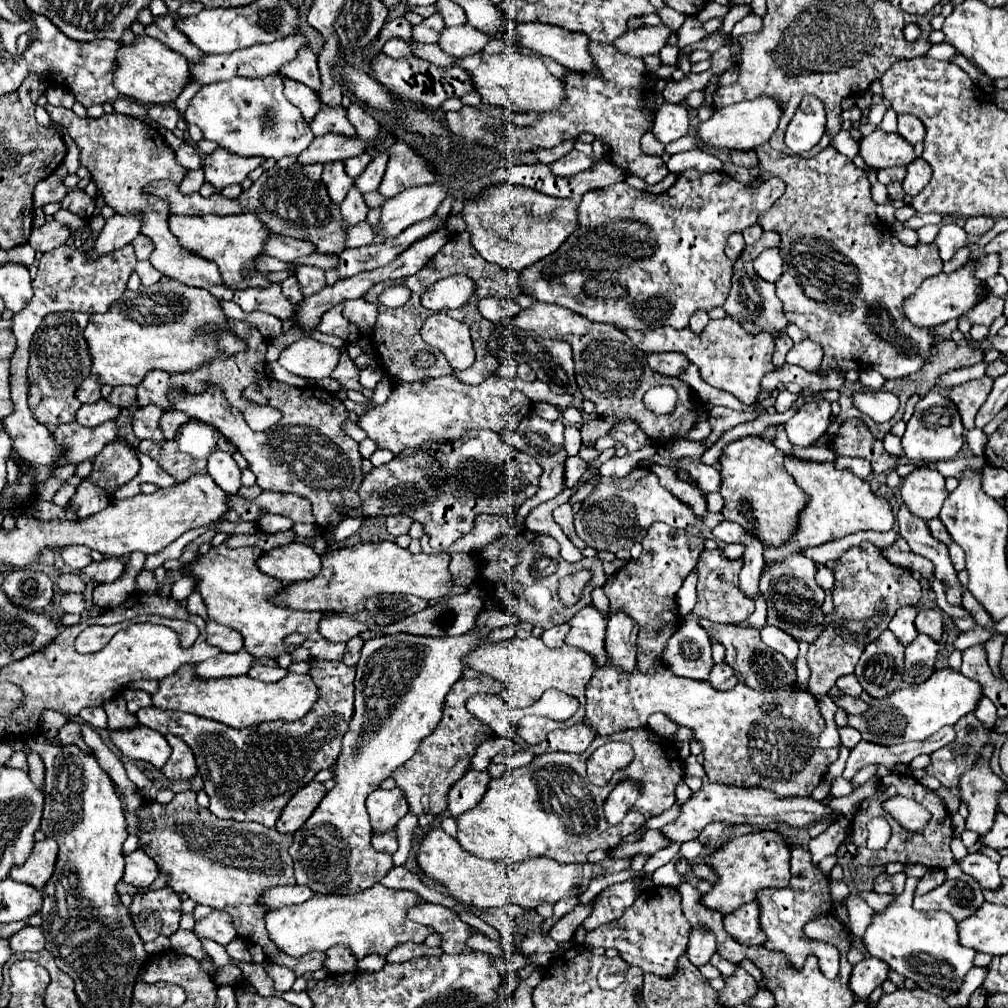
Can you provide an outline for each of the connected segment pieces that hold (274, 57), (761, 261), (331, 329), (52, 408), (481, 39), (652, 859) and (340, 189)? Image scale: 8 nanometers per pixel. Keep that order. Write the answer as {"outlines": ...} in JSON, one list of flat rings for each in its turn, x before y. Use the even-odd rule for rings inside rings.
{"outlines":[[[290,35,286,39,278,39,274,43,266,43,266,45,254,45,236,53,226,53,226,55,206,55,204,59,196,61,190,65,192,69,192,77,196,77,202,83,214,83,214,81,224,81,224,79,232,79,236,75,240,77,248,77,248,79,262,79,268,75,276,75,280,71,282,65,290,63,292,59,296,59,298,51,302,47,306,47,308,41,304,35]],[[768,249,760,253,760,257,754,261,754,269,758,277,774,283,784,271,784,259,780,255,780,249]],[[338,303,330,311,326,311,318,325,318,331,326,333,326,335,336,335,336,337,344,339,346,343,354,343,360,337,360,329,342,317,342,307,344,307,344,303]],[[50,313,44,317,40,327,36,329,30,345,30,365,28,379,32,383,28,405,38,423,48,429,56,429,60,423,74,421,76,409,82,405,76,399,76,389,90,375,92,357,84,337,84,329,88,325,90,313]],[[462,25,462,27,446,27,444,33,440,35,438,45,446,55,466,57,466,55,480,53,488,41,490,37,486,33,470,25]],[[674,843,650,856,644,865,644,869,642,869,642,873,654,873,656,869,668,863,677,854,680,846,681,843]],[[332,161,332,163,326,163,324,165,324,171,322,171,322,181,328,189,328,195,332,201,338,201,342,203,342,199,346,197,348,189,352,187,352,179,346,175,344,171,344,163,342,161]]]}

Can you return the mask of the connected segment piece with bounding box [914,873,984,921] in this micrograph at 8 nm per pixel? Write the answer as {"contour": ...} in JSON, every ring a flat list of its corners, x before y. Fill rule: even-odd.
{"contour":[[962,873,958,879,946,879,940,887,928,891,922,897,914,897,914,909,932,911,940,909,950,913,956,921,964,921,974,915,984,903,984,891,972,875]]}

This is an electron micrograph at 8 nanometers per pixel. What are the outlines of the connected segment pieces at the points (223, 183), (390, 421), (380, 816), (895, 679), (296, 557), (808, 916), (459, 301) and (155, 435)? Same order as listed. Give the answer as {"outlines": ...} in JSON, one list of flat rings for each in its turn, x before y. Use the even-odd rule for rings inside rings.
{"outlines":[[[218,147,204,159,205,181,212,183,218,191,222,191,228,185,242,183,248,177,248,173,260,167,262,163,264,157,242,157]],[[446,375,440,379,422,379,416,383,396,385,396,393,388,397,384,405,370,409,358,419,358,427,378,443,380,449,388,449,394,455,404,449,418,449,426,441,452,443,460,439,468,429,490,429,506,433,520,425,532,411,532,401,526,395,518,395,512,381,488,377,480,385,464,385,456,377]],[[376,789,368,795,366,807,370,813,370,825,374,833,388,833,396,827,398,819,408,813,408,805,404,801,404,793,400,789]],[[886,629,864,649,854,675,866,693,882,699,902,687,902,671,904,645,894,637,890,629]],[[290,543,264,553,258,559,258,569,282,583,308,581,320,573,322,561,310,545]],[[792,845,792,865,798,865,798,867,800,867,800,871,798,871,798,873,800,873,800,879,794,879,794,875,792,875,792,881,790,881,790,885,788,885,786,889,762,889,762,891,758,893,758,897,756,897,756,899,760,901,760,925,762,925,762,931,768,935,764,947,770,949,770,951,780,951,780,953,784,953,786,959,788,959,796,969,802,969,806,957,812,953,812,947,810,947,812,941,806,937,804,925,806,925,808,921,812,921,814,917,828,915,830,909,832,909,832,895,830,895,830,889,828,889,828,881,820,875,818,867,814,867,810,859,812,859,812,857,810,857,808,851,804,851,802,847]],[[452,275,428,287,428,291,422,295,422,305,433,312,457,309,468,301,475,289,476,286,470,278]],[[144,407,134,413,134,435,138,439,150,439,154,443,164,443,164,435,160,431,158,419,160,419,160,409,156,407]]]}

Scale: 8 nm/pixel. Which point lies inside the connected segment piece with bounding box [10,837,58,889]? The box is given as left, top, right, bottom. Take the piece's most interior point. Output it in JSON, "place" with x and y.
{"place":[38,867]}

